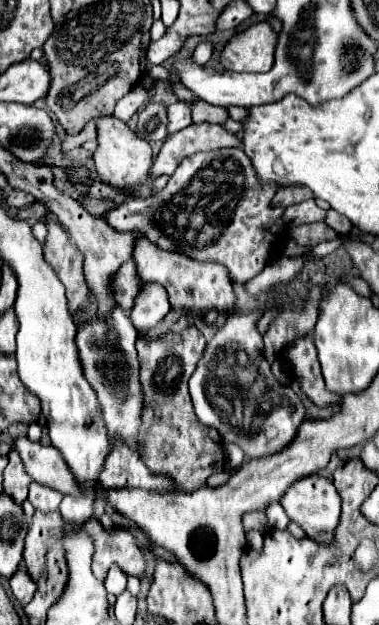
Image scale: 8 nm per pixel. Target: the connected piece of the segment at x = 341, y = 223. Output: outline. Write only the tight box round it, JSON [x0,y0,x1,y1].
[325,209,353,235]

